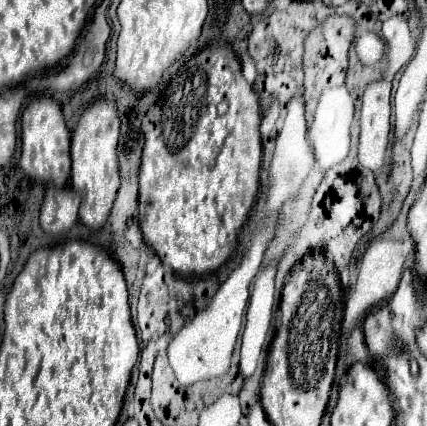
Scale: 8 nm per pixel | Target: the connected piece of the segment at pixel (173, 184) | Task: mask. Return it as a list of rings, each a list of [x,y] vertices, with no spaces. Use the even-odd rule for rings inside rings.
[[[213,43],[205,49],[207,55],[211,55],[211,63],[215,63],[215,67],[211,67],[211,75],[207,75],[207,87],[211,87],[211,91],[207,91],[207,107],[203,107],[203,115],[199,115],[195,131],[187,135],[187,131],[171,127],[171,123],[167,123],[167,111],[163,111],[163,107],[151,107],[143,119],[145,149],[139,173],[139,223],[145,243],[153,247],[165,267],[171,267],[177,275],[183,277],[215,271],[235,253],[239,231],[247,223],[249,211],[259,191],[259,169],[263,155],[259,133],[259,99],[251,83],[247,83],[247,79],[243,77],[241,63],[237,61],[229,45]],[[221,101],[227,101],[229,109],[225,115],[219,117],[217,105]]]

